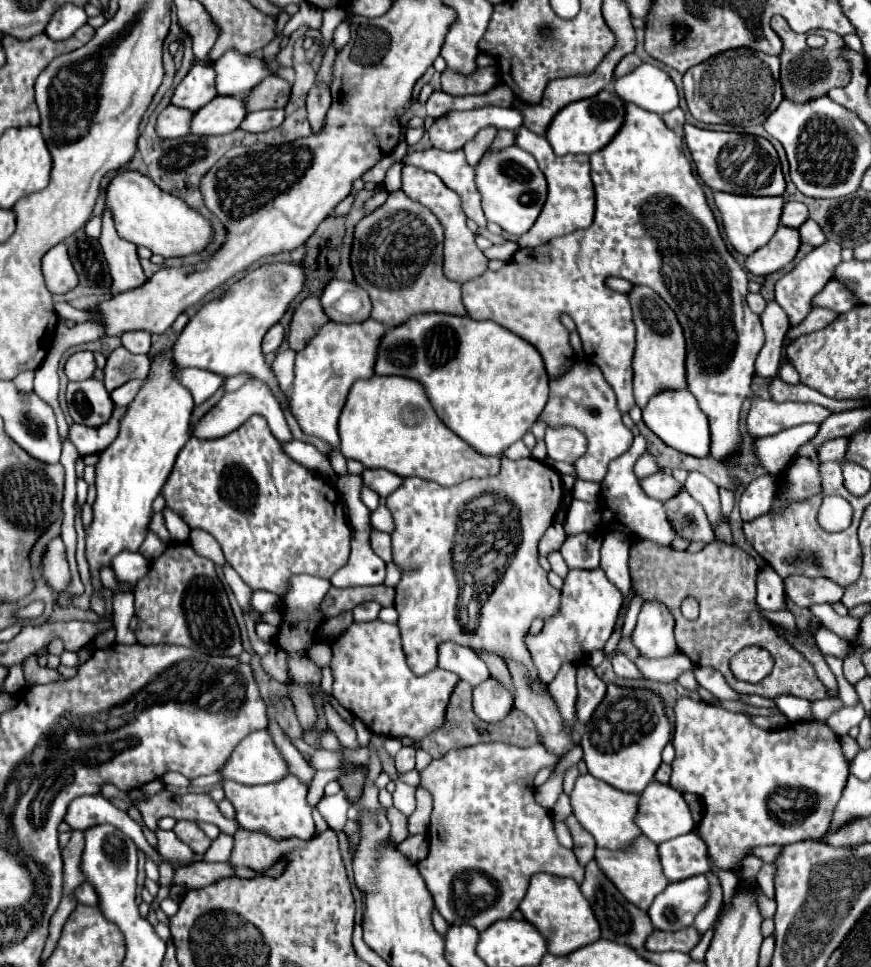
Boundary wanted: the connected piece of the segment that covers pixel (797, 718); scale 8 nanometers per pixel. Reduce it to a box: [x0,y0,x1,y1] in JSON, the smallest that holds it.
[775,696,813,722]

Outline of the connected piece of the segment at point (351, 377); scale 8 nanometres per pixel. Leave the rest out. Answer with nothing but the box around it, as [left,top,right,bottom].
[291,318,387,446]

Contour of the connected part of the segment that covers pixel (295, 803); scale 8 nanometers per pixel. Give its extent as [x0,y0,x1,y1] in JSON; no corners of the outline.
[223,776,315,840]

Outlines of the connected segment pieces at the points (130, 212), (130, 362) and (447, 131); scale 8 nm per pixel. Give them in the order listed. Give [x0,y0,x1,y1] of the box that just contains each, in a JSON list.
[[107,172,213,258],[105,346,151,392],[427,106,521,150]]

